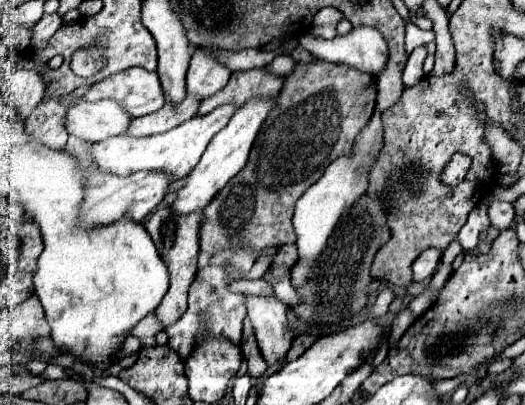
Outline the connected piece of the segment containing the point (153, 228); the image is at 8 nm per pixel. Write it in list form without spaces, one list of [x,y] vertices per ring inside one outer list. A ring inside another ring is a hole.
[[[158,206],[158,210],[150,216],[150,220],[144,222],[144,228],[152,236],[158,254],[162,256],[162,260],[166,262],[166,266],[170,270],[170,288],[168,288],[166,296],[162,298],[160,306],[156,308],[156,314],[164,322],[164,328],[168,324],[176,322],[176,318],[180,318],[180,314],[184,314],[184,310],[186,310],[188,288],[196,278],[196,262],[198,262],[198,252],[200,252],[200,226],[202,226],[202,220],[204,220],[202,210],[196,210],[192,214],[176,214],[170,206]]]

